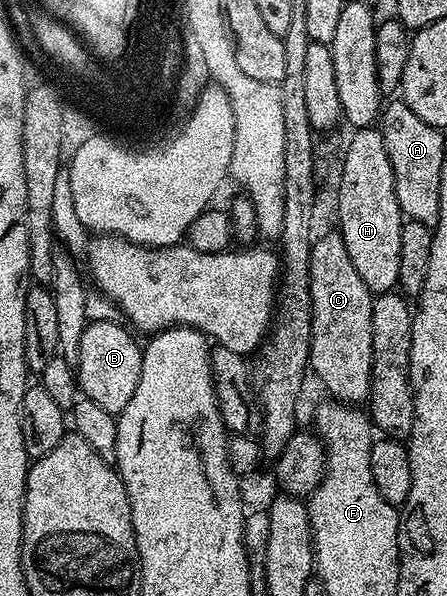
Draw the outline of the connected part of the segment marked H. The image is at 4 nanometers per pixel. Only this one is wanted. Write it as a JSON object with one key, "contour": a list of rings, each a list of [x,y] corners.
{"contour":[[[368,127],[366,129],[356,129],[350,134],[352,137],[347,141],[347,150],[343,153],[343,170],[339,173],[339,225],[338,232],[343,234],[345,247],[349,247],[349,259],[353,259],[353,267],[357,267],[357,275],[365,279],[365,287],[371,289],[372,294],[392,292],[399,284],[399,272],[401,271],[401,227],[405,220],[403,212],[399,210],[397,203],[397,191],[393,183],[393,163],[389,163],[389,151],[385,151],[385,139],[378,128]]]}

